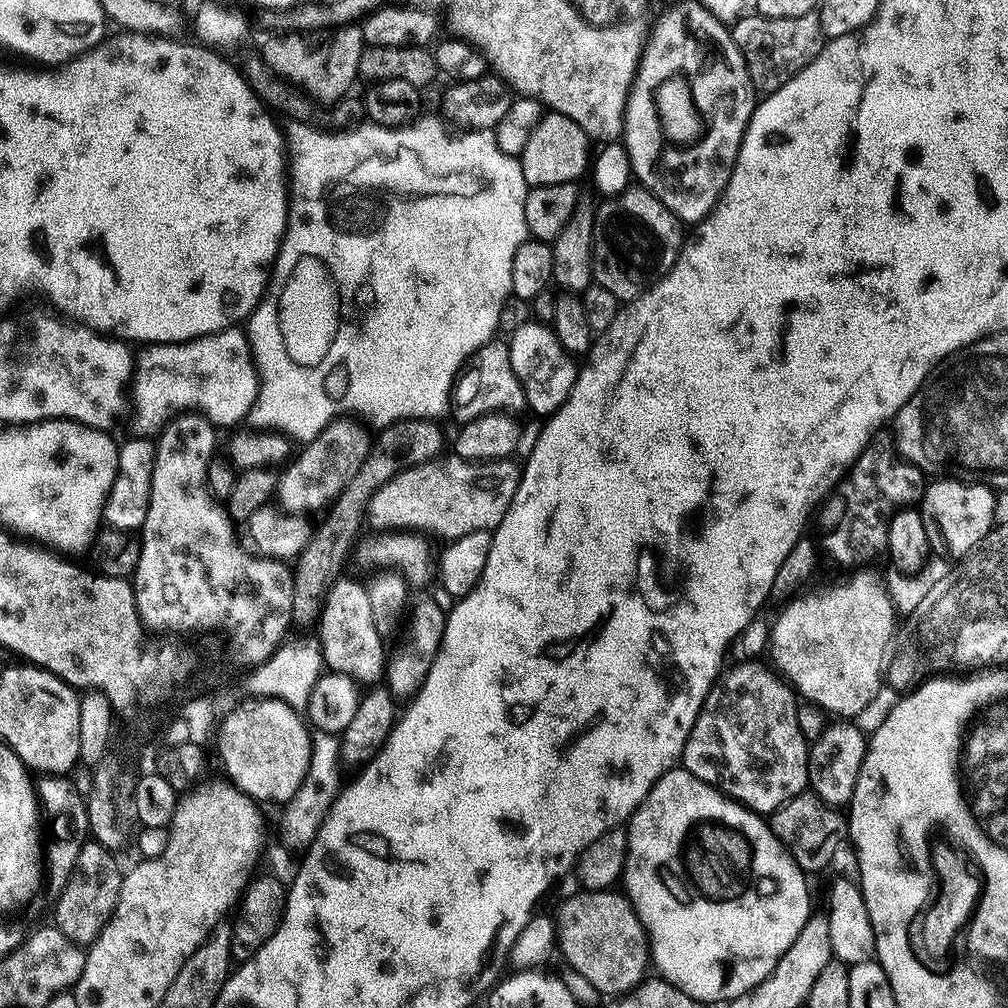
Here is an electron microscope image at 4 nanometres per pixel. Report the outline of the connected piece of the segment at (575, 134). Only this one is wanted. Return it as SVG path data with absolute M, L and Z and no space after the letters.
M551 110L541 115L538 126L526 140L526 146L518 158L522 166L522 174L526 178L529 188L538 186L554 186L558 182L576 182L584 171L590 168L590 152L588 156L590 138L570 118Z

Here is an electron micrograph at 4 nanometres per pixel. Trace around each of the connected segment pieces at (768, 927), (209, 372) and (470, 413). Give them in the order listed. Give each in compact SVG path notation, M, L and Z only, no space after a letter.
M683 766L671 768L665 776L658 778L656 785L650 790L650 794L646 794L646 798L636 807L636 811L632 813L626 824L628 833L628 853L626 854L626 862L624 863L624 875L622 877L622 891L627 896L628 901L632 904L632 909L638 914L638 918L644 927L644 933L648 935L648 950L650 953L651 963L657 968L659 975L663 979L671 982L675 988L682 990L686 994L690 994L690 998L702 1001L705 1006L712 1004L723 1005L725 1002L738 998L742 994L746 994L750 990L754 990L754 986L758 986L765 978L774 970L774 966L778 966L778 962L782 958L782 954L786 954L786 950L790 950L790 942L794 942L794 938L798 938L798 934L802 934L804 928L809 927L810 920L808 915L812 912L812 896L808 893L809 877L800 869L798 862L788 853L788 847L780 841L780 837L772 831L771 823L761 813L753 812L751 808L745 808L744 805L733 800L732 797L724 795L719 788L710 786L706 782L702 782L698 778L694 778L694 774L690 774Z
M239 327L224 328L221 332L199 336L193 340L183 340L177 344L150 344L139 349L138 355L134 360L134 371L130 381L130 416L132 412L132 432L131 435L136 438L156 438L163 432L164 427L175 420L181 414L199 414L205 416L210 423L216 425L217 429L232 430L237 427L236 424L245 419L249 410L254 406L256 395L260 389L260 380L256 377L256 364L252 360L252 348L248 345L247 335Z
M493 338L473 354L466 370L461 371L450 397L450 412L457 416L457 421L467 422L485 416L487 412L523 409L525 404L524 391L514 374L514 366L510 366L507 343L503 339Z

